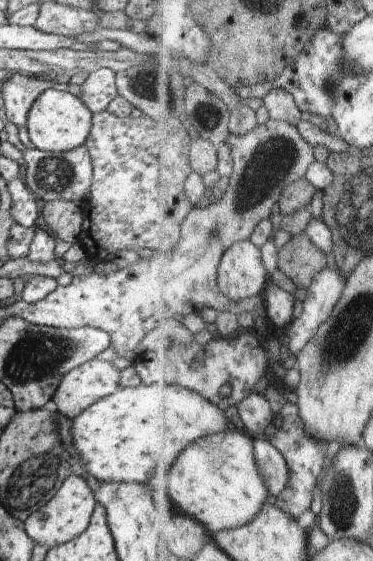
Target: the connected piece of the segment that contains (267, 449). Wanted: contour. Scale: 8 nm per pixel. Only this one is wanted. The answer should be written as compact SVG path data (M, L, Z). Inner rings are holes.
M257 438L256 450L263 476L278 498L291 486L292 470L285 453L270 438Z

